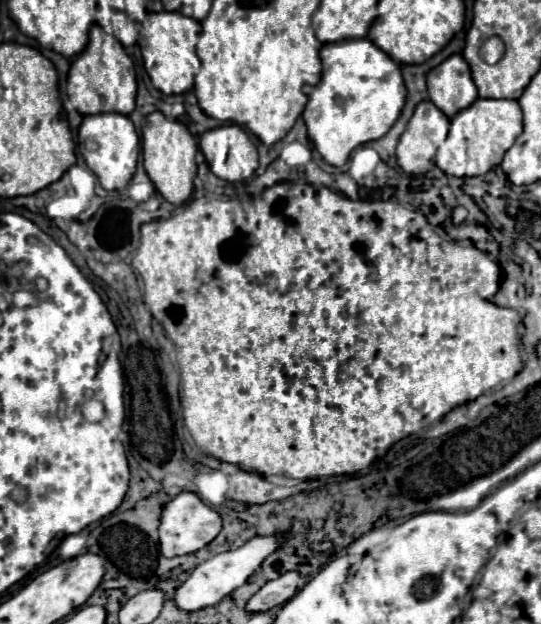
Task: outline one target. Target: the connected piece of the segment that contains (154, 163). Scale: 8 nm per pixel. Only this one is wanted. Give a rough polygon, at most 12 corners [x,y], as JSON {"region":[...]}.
{"region":[[160,111],[142,129],[144,169],[172,205],[192,195],[196,141]]}

